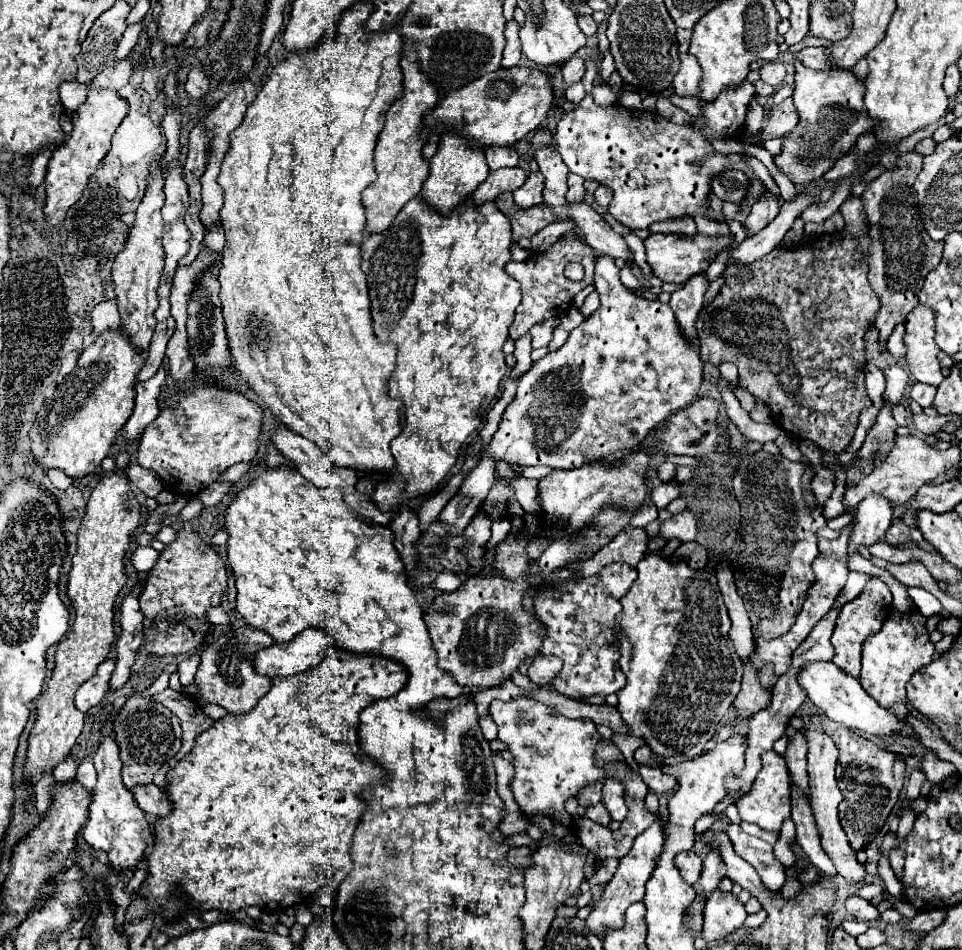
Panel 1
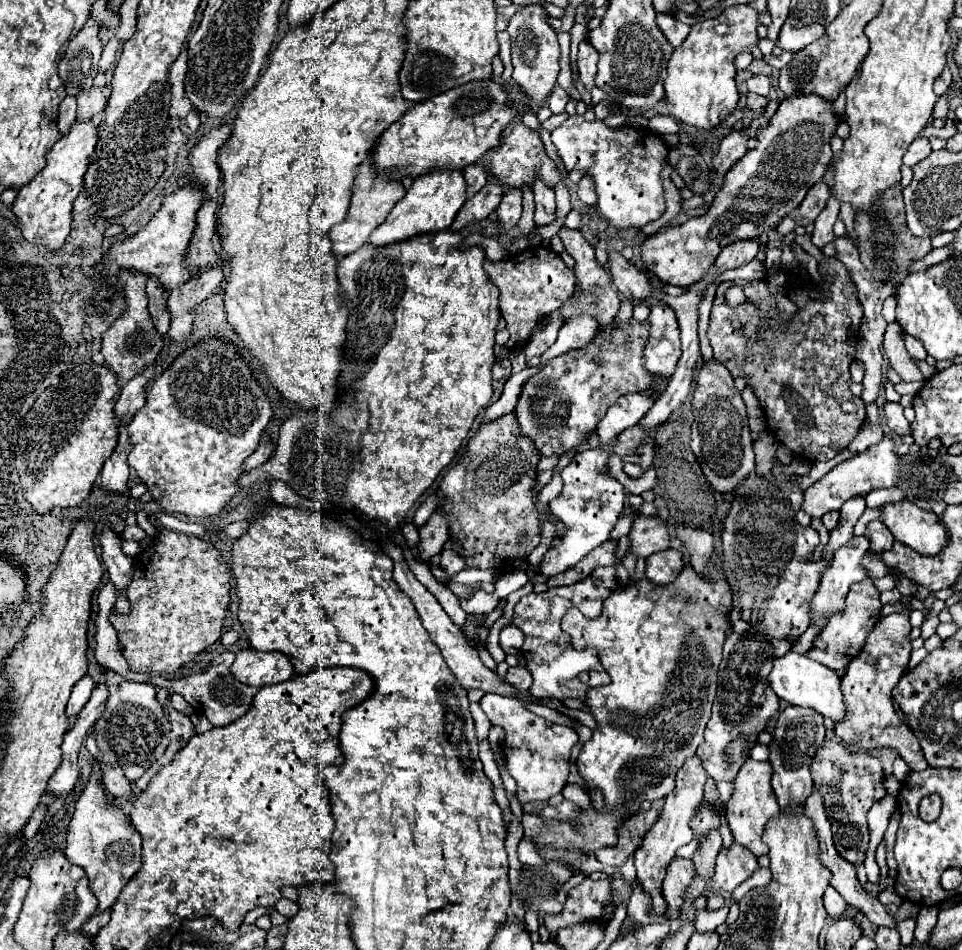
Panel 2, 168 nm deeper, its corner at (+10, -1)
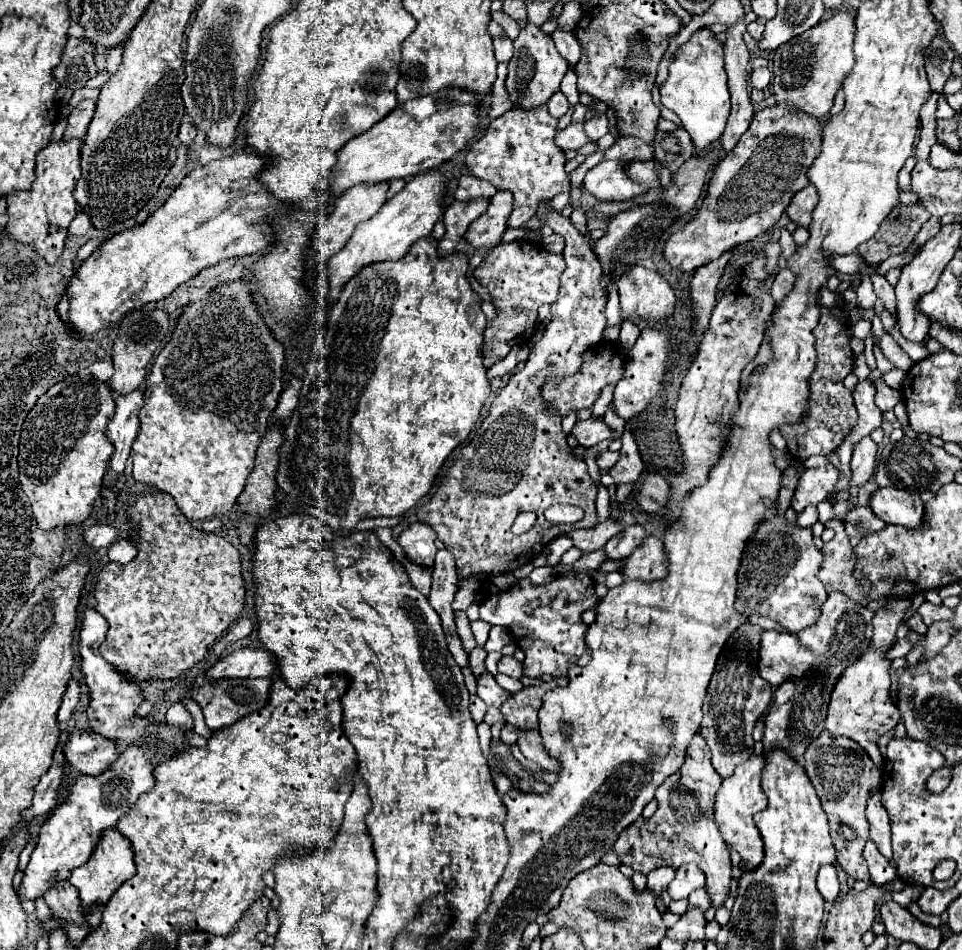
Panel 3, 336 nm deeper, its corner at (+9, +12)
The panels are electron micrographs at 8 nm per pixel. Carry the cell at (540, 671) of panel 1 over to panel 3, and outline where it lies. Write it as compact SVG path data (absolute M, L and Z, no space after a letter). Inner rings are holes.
M502 657L498 661L498 671L504 673L504 675L508 675L508 677L520 679L524 675L524 665L516 657Z

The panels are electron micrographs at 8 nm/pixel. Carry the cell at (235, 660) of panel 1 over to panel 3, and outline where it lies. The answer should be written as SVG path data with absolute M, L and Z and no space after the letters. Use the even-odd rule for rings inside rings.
M200 671L192 679L192 695L194 695L192 699L202 707L210 731L228 727L238 719L242 719L244 715L262 709L268 701L268 689L270 689L270 679L218 679L216 683L208 683L204 671Z

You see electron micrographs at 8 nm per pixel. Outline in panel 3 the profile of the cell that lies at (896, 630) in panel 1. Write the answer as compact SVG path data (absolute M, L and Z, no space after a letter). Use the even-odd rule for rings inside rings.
M888 599L888 605L876 611L874 635L872 635L872 643L868 643L868 651L860 659L856 659L856 663L846 667L844 675L838 679L832 691L830 705L828 705L826 729L832 735L848 735L852 741L864 747L864 751L880 769L884 769L884 759L877 741L886 731L892 731L900 721L900 711L890 699L892 681L890 681L890 659L886 659L886 653L892 649L896 641L898 625L904 621L906 609L910 607L912 607L912 599Z

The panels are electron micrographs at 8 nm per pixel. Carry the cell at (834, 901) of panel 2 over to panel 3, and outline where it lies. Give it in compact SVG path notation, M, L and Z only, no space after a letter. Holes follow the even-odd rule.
M832 865L820 867L820 871L818 871L818 891L822 893L822 897L824 897L828 903L836 901L836 897L838 897L838 893L840 893L840 881L838 881L836 871L834 871Z

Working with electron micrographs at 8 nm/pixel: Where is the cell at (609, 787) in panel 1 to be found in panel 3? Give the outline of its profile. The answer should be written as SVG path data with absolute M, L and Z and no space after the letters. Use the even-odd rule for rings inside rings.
M518 731L516 745L520 747L520 751L526 759L538 763L540 767L544 767L544 769L548 769L556 775L562 771L562 763L548 753L548 749L544 747L542 737L540 737L538 731Z

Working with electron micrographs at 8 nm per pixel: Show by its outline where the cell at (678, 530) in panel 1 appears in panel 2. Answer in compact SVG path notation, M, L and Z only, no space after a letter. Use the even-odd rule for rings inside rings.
M637 516L629 532L629 552L635 558L647 558L667 548L669 548L667 524L657 518Z

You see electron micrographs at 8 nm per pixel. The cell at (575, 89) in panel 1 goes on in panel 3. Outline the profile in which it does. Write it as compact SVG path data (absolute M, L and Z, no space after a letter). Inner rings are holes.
M546 105L532 111L510 109L496 117L488 131L478 139L468 155L468 171L484 181L490 181L496 189L510 189L514 193L514 211L508 219L510 227L522 227L530 217L534 217L538 205L556 197L562 191L570 191L570 181L564 173L564 151L554 143L558 119L548 115Z

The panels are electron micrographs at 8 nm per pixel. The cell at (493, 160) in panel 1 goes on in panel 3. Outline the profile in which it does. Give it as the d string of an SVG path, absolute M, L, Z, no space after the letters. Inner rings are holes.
M470 175L458 177L458 187L454 191L454 199L458 201L470 201L476 197L492 197L496 193L496 187L490 183L484 183L482 179L472 179Z

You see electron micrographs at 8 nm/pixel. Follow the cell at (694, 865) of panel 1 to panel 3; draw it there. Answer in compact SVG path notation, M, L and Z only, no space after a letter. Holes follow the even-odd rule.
M686 863L676 869L674 881L668 885L668 895L672 899L686 899L694 889L702 885L704 885L704 873L694 863Z

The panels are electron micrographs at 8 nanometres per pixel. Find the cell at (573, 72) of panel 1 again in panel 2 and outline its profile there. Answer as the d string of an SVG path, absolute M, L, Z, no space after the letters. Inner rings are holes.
M557 86L555 92L553 92L553 94L549 96L549 100L547 100L547 106L549 106L549 110L551 110L553 114L561 114L561 112L565 112L567 100L569 100L567 92L565 92L561 86Z

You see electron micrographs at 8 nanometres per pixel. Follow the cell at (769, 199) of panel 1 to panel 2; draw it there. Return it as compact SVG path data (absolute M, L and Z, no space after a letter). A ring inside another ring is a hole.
M739 240L735 244L729 244L727 248L721 250L721 254L715 260L717 272L725 272L751 262L757 250L759 250L759 240Z

